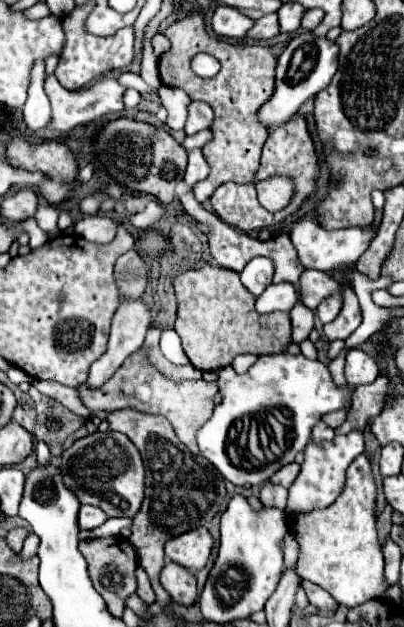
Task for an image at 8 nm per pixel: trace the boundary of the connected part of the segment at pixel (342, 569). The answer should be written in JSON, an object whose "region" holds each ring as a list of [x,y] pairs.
{"region":[[[358,455],[354,463],[348,467],[346,473],[346,489],[338,501],[322,511],[310,511],[310,513],[292,513],[290,519],[290,533],[296,537],[300,545],[300,557],[298,557],[298,575],[304,579],[314,581],[322,589],[326,589],[340,605],[356,607],[364,601],[378,599],[384,595],[384,555],[382,545],[378,541],[376,533],[376,485],[372,477],[372,467],[366,455]]]}

